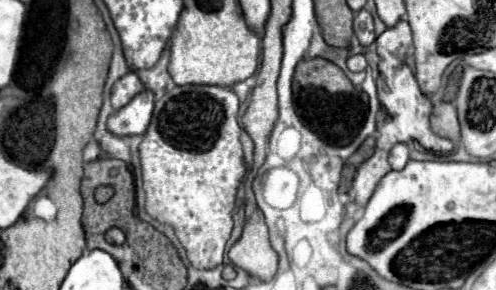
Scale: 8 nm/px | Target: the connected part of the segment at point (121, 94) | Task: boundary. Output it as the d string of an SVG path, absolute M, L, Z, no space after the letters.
M115 84L111 90L111 104L115 110L125 106L133 96L143 90L143 84Z

